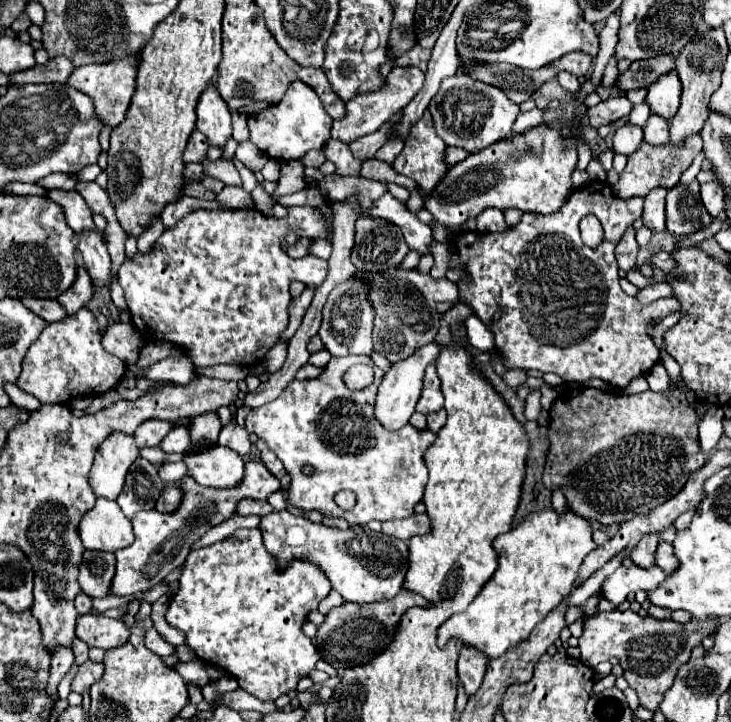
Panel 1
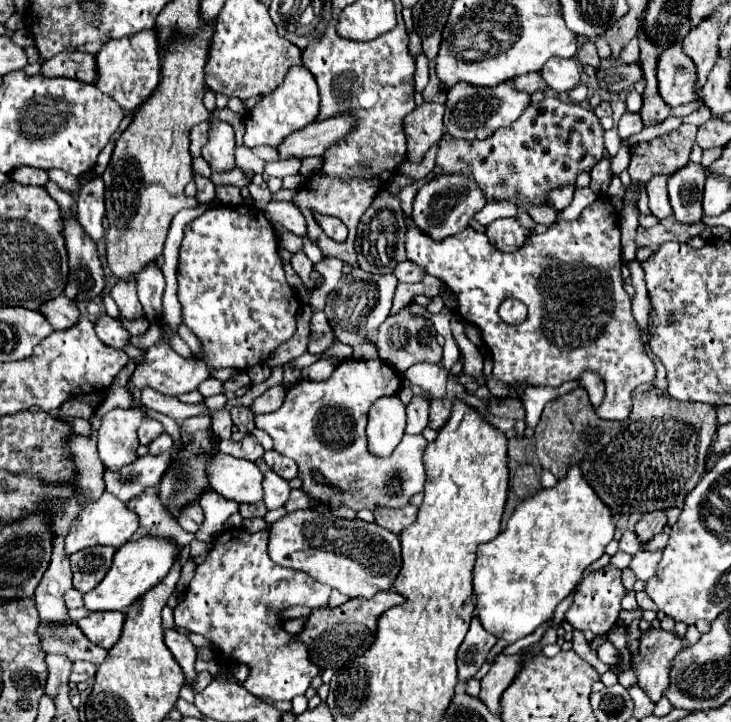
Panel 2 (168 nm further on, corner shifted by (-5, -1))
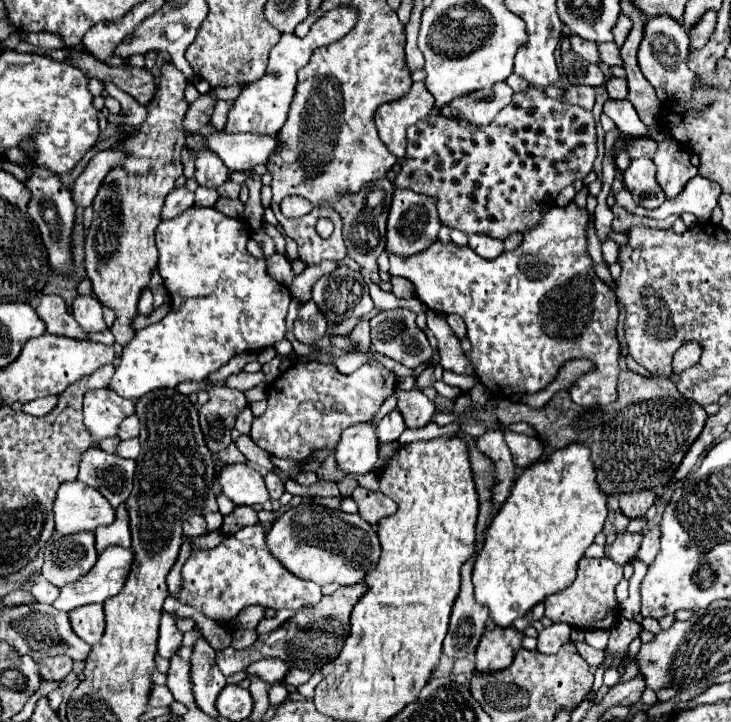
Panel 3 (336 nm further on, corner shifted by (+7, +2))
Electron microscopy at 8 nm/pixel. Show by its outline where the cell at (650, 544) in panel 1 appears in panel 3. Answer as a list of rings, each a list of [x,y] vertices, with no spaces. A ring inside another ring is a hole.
[[[634,492],[628,496],[620,496],[620,508],[624,516],[628,516],[630,520],[642,518],[654,504],[654,498],[656,498],[654,492]]]

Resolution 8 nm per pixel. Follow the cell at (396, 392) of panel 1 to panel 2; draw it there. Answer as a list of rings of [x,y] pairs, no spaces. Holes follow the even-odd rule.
[[[396,395],[378,399],[368,413],[366,437],[368,451],[376,457],[388,457],[400,443],[406,427],[406,407]]]

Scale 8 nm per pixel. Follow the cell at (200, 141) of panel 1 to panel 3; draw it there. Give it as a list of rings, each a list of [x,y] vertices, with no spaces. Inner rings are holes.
[[[202,94],[194,104],[190,104],[184,120],[182,120],[182,128],[186,134],[194,134],[198,132],[202,126],[206,126],[210,122],[210,116],[214,112],[214,104],[216,100],[210,94]]]

